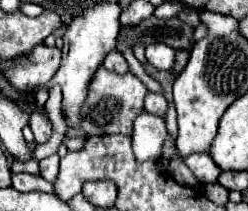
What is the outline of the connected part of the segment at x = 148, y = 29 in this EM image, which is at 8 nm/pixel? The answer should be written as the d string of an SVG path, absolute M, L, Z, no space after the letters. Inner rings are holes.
M151 16L133 28L123 28L119 38L127 40L129 46L133 46L139 40L145 46L153 44L153 42L163 42L171 48L191 50L191 46L193 46L191 34L193 34L193 28L185 22L181 22L179 18L159 20L159 18Z

